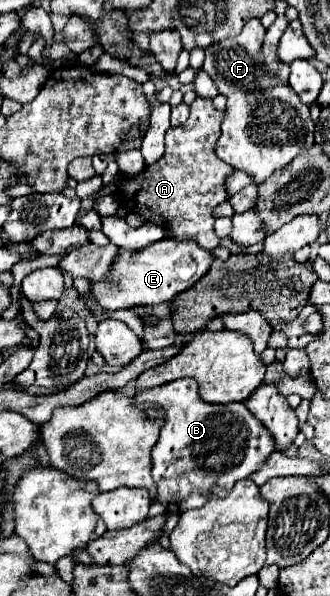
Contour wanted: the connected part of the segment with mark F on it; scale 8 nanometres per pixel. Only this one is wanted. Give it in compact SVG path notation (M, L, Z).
M260 19L248 21L240 35L210 45L202 67L208 77L212 77L218 91L228 99L216 155L234 169L248 173L256 185L264 183L270 173L288 165L288 161L304 149L296 139L314 139L310 107L296 97L296 91L288 83L270 75L264 65L264 33L266 29Z

